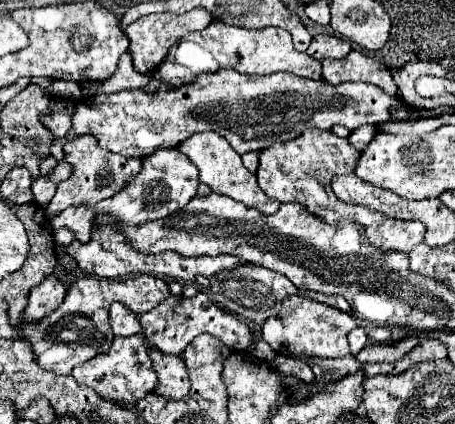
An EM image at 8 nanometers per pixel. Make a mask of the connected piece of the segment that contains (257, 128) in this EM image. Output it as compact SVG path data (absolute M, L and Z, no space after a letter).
M220 69L216 73L200 73L194 83L184 85L180 89L166 89L164 85L156 93L142 93L140 89L120 91L112 95L92 95L92 99L84 99L76 105L72 131L62 139L74 139L78 135L94 135L98 145L106 151L124 155L124 157L148 157L158 149L178 147L180 141L192 137L194 133L214 131L222 135L238 155L250 151L262 151L272 147L274 143L286 143L298 137L304 129L316 127L322 131L332 129L332 125L344 125L348 129L358 129L360 125L378 125L390 119L390 111L400 101L376 85L370 83L340 83L332 85L324 79L308 81L304 77L296 77L292 73L272 73L272 75L242 75L234 69Z

